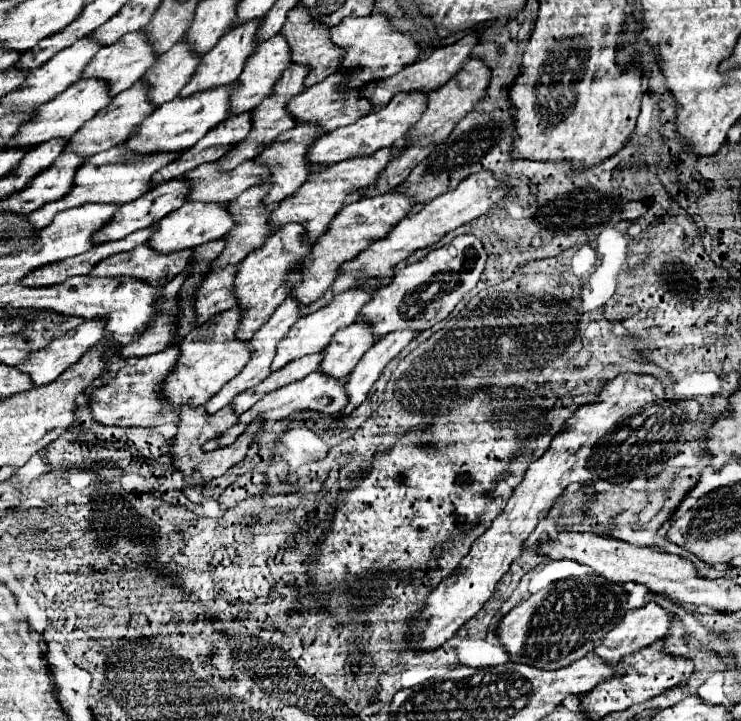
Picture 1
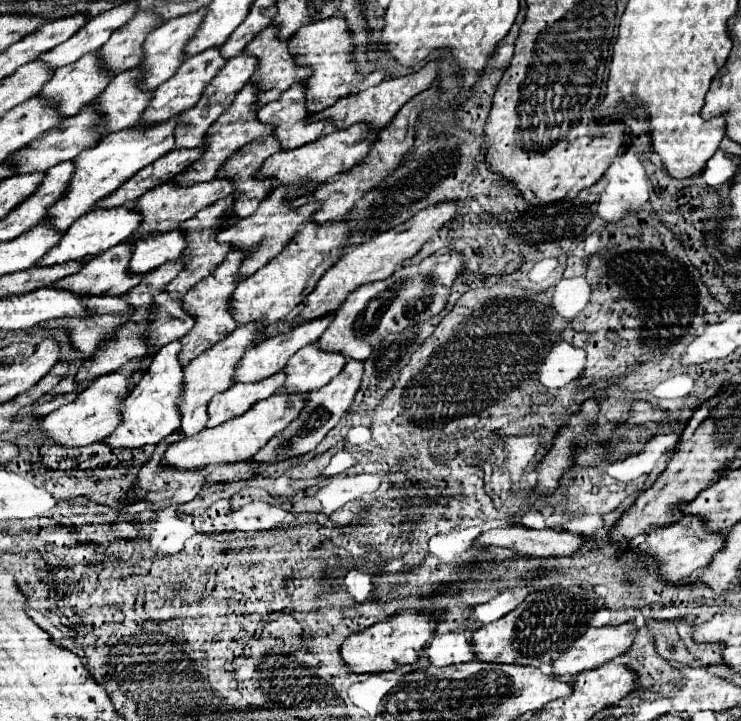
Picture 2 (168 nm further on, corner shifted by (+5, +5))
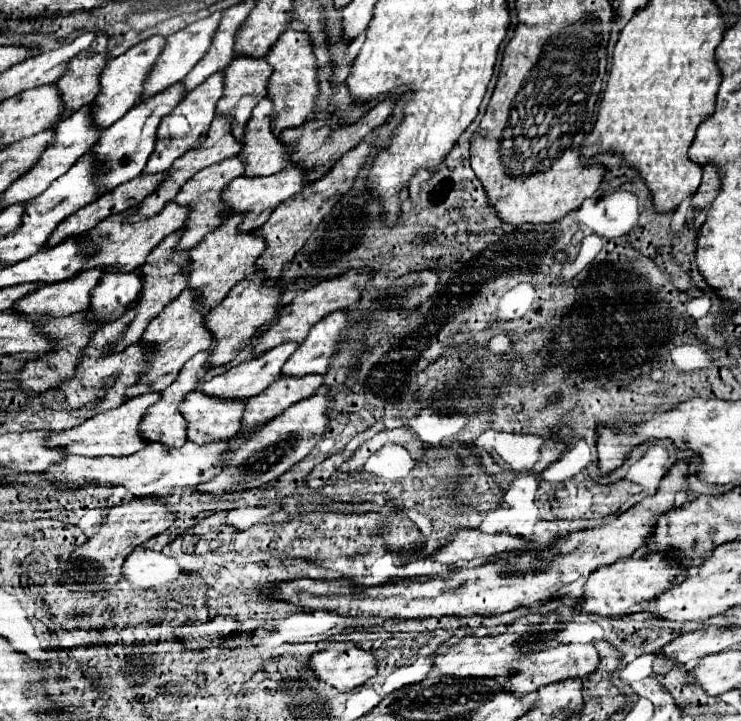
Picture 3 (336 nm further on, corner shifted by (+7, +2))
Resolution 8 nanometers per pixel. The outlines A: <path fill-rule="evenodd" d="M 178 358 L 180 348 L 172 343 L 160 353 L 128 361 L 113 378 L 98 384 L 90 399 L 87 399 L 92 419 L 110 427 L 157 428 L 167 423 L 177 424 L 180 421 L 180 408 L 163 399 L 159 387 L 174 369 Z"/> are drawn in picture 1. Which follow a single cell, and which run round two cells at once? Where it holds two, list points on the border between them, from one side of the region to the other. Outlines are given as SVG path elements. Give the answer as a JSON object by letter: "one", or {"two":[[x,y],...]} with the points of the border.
{"A":"one"}

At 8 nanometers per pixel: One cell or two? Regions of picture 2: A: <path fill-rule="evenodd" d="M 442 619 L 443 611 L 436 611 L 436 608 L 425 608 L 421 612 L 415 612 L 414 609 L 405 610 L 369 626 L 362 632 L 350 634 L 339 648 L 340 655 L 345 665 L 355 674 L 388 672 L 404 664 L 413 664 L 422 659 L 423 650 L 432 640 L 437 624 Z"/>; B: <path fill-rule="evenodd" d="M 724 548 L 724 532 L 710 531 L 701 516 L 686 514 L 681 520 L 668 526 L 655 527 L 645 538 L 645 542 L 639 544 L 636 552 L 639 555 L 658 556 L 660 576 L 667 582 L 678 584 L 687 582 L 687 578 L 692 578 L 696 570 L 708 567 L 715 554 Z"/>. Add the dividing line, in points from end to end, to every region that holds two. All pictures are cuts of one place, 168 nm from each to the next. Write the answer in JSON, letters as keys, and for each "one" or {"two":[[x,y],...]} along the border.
{"A":"one","B":"one"}

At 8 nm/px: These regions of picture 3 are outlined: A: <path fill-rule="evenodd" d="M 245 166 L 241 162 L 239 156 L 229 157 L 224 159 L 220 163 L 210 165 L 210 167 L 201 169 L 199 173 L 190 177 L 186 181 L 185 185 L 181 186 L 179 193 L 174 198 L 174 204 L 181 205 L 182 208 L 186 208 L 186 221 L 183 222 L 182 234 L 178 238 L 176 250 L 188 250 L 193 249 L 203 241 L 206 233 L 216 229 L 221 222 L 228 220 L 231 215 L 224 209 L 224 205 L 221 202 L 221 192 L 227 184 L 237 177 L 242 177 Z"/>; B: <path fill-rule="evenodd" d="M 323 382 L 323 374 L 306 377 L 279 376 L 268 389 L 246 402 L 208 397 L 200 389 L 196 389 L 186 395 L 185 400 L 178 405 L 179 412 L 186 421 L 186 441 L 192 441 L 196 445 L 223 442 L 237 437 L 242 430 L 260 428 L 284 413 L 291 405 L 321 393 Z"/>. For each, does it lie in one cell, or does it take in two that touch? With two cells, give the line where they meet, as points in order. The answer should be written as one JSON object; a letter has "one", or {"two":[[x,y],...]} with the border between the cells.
{"A":"one","B":{"two":[[246,402],[240,417],[240,427],[242,429]]}}

